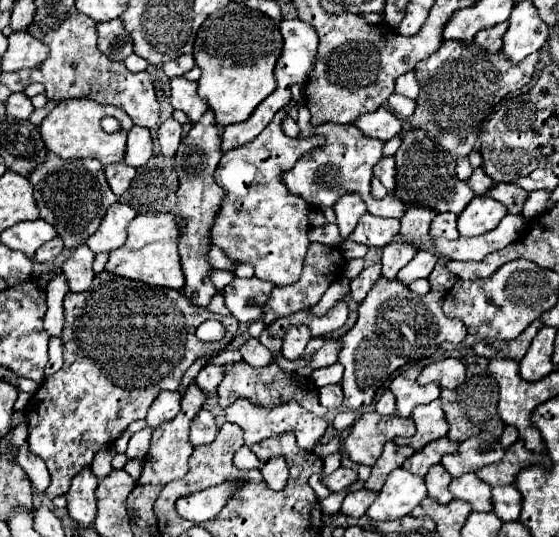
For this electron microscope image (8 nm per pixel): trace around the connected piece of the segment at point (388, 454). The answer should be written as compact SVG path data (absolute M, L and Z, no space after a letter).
M387 442L383 448L383 454L379 456L379 462L375 462L369 480L365 482L367 490L375 490L379 492L387 474L399 466L403 466L403 462L413 454L415 450L411 446L397 446L393 442Z

